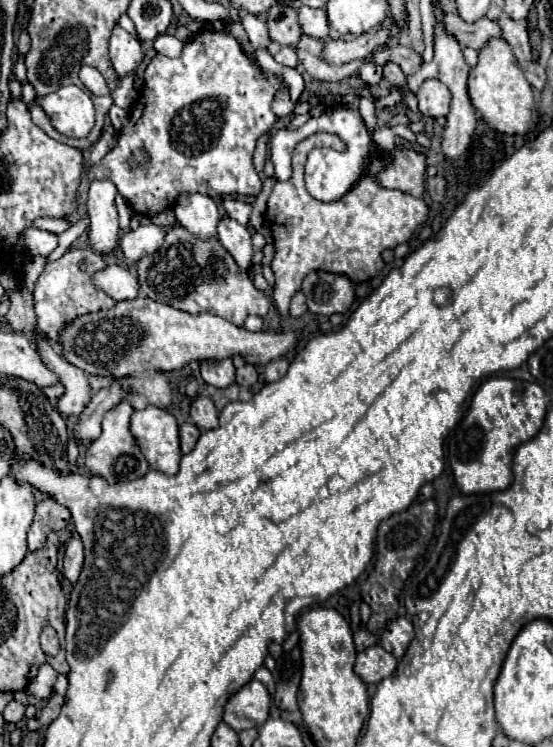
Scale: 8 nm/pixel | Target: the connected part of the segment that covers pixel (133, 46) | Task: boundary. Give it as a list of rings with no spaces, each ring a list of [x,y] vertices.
[[[116,25],[110,37],[110,61],[120,79],[134,73],[138,63],[142,61],[142,47],[132,35],[128,35],[122,27]]]

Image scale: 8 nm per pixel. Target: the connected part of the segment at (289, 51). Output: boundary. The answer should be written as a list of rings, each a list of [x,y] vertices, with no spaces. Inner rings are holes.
[[[272,41],[268,45],[268,51],[276,59],[276,63],[280,63],[280,65],[286,65],[286,67],[296,67],[298,65],[296,51],[292,47],[288,47],[288,45],[280,45],[280,43]]]

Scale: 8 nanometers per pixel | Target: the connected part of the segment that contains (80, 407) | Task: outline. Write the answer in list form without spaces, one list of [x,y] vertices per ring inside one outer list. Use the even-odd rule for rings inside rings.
[[[38,337],[38,353],[42,355],[42,361],[58,375],[60,383],[66,387],[64,395],[58,401],[58,411],[64,417],[70,417],[70,415],[78,417],[84,411],[84,407],[92,395],[86,375],[78,367],[72,367],[68,361],[64,361],[60,355],[56,355],[54,349],[50,347],[50,343],[40,337]]]

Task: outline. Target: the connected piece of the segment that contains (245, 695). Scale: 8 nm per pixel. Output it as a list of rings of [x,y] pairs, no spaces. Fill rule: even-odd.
[[[252,679],[228,701],[224,709],[224,723],[234,731],[260,727],[268,719],[268,707],[268,689],[260,681]]]

